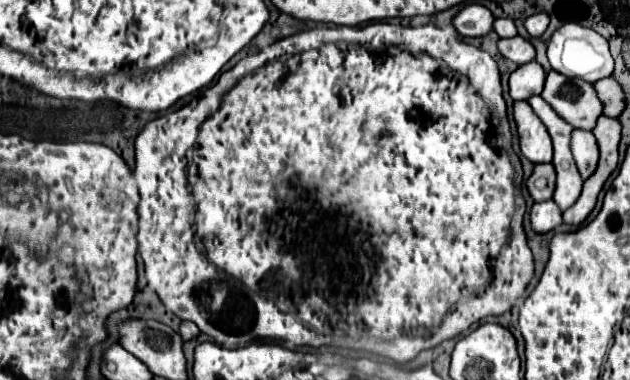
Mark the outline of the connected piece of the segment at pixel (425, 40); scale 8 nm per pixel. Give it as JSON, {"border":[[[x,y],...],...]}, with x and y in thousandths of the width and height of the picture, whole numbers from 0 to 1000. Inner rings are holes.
{"border":[[[616,55],[592,58],[583,68],[497,74],[497,79],[449,100],[424,121],[411,142],[386,153],[379,168],[395,163],[392,184],[389,174],[383,174],[383,184],[367,179],[363,189],[354,189],[338,232],[329,232],[319,253],[310,253],[297,279],[240,316],[214,368],[211,463],[217,474],[221,516],[224,516],[217,542],[217,563],[221,563],[217,637],[221,637],[221,668],[230,689],[230,732],[237,753],[249,768],[262,811],[281,826],[287,842],[310,847],[319,874],[325,874],[332,889],[338,889],[341,905],[357,916],[392,911],[411,889],[446,895],[446,900],[456,900],[462,916],[468,911],[506,916],[516,905],[522,911],[551,905],[563,916],[563,911],[573,911],[576,900],[586,900],[589,889],[605,889],[614,900],[640,879],[646,900],[659,911],[624,911],[624,900],[617,900],[617,911],[608,905],[608,916],[583,916],[583,921],[592,921],[595,932],[617,937],[630,953],[646,953],[659,942],[668,921],[687,916],[684,900],[700,900],[732,879],[732,868],[744,863],[751,847],[770,832],[792,832],[805,821],[817,800],[817,789],[830,774],[840,737],[846,732],[846,668],[838,650],[830,603],[830,571],[835,558],[835,537],[825,500],[830,445],[822,418],[814,424],[814,437],[808,421],[811,342],[805,321],[805,279],[795,253],[798,237],[792,232],[789,168],[773,137],[732,111],[729,97],[727,87],[700,79],[690,63],[657,74],[640,71]],[[560,311],[567,311],[567,353],[560,353],[560,384],[535,384],[535,374],[522,374],[522,342],[529,347],[529,326],[535,326],[535,353],[538,353],[538,332],[541,342],[551,342],[554,332],[560,337]],[[297,395],[303,421],[313,432],[313,468],[303,495],[306,511],[297,495]],[[376,732],[414,732],[414,742],[411,753],[392,753],[392,747],[386,753]],[[421,732],[443,732],[443,753],[424,747]]]}

